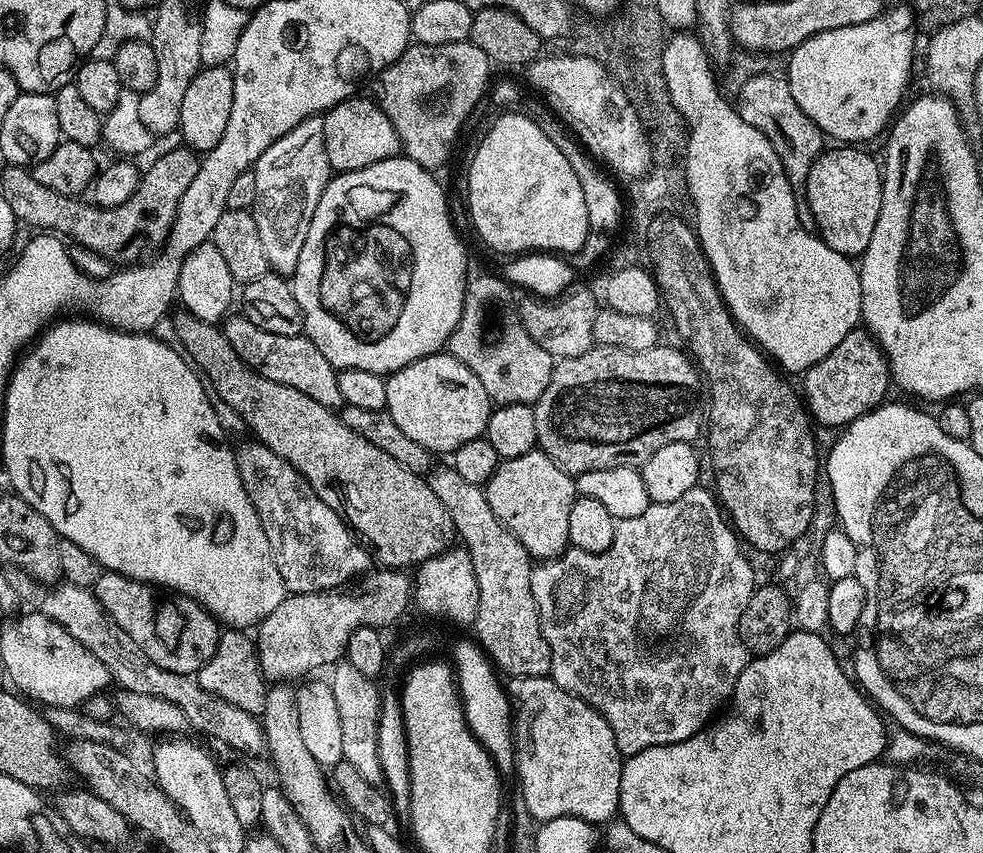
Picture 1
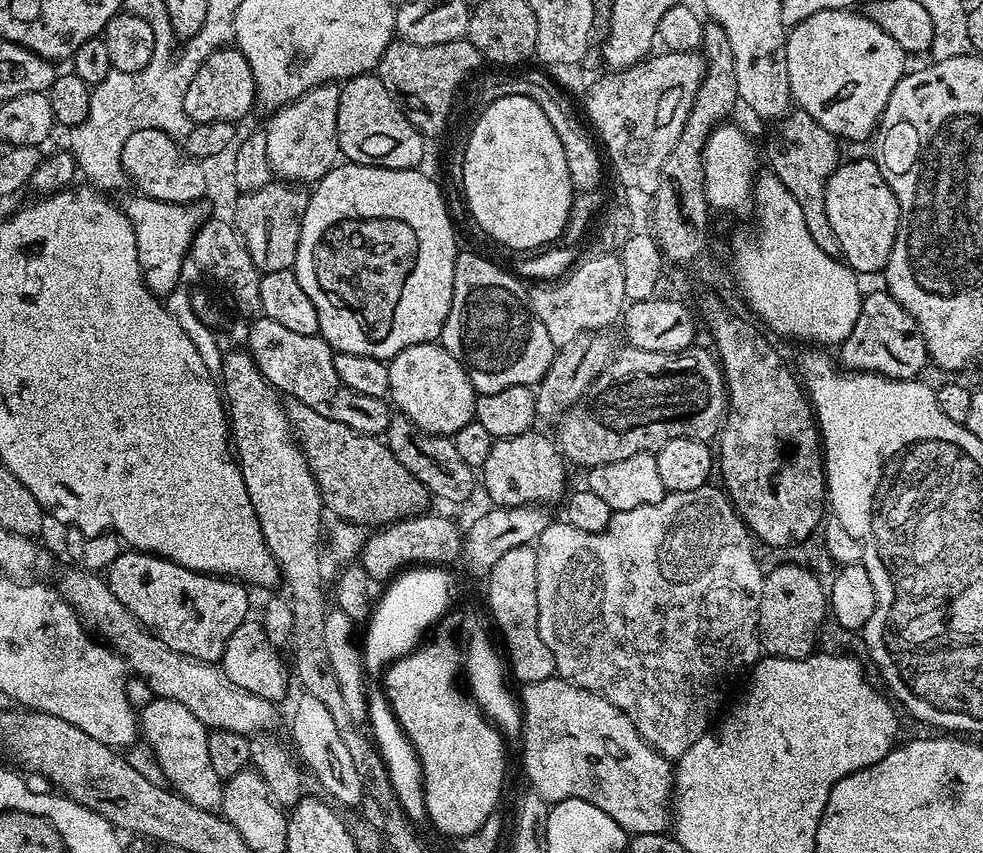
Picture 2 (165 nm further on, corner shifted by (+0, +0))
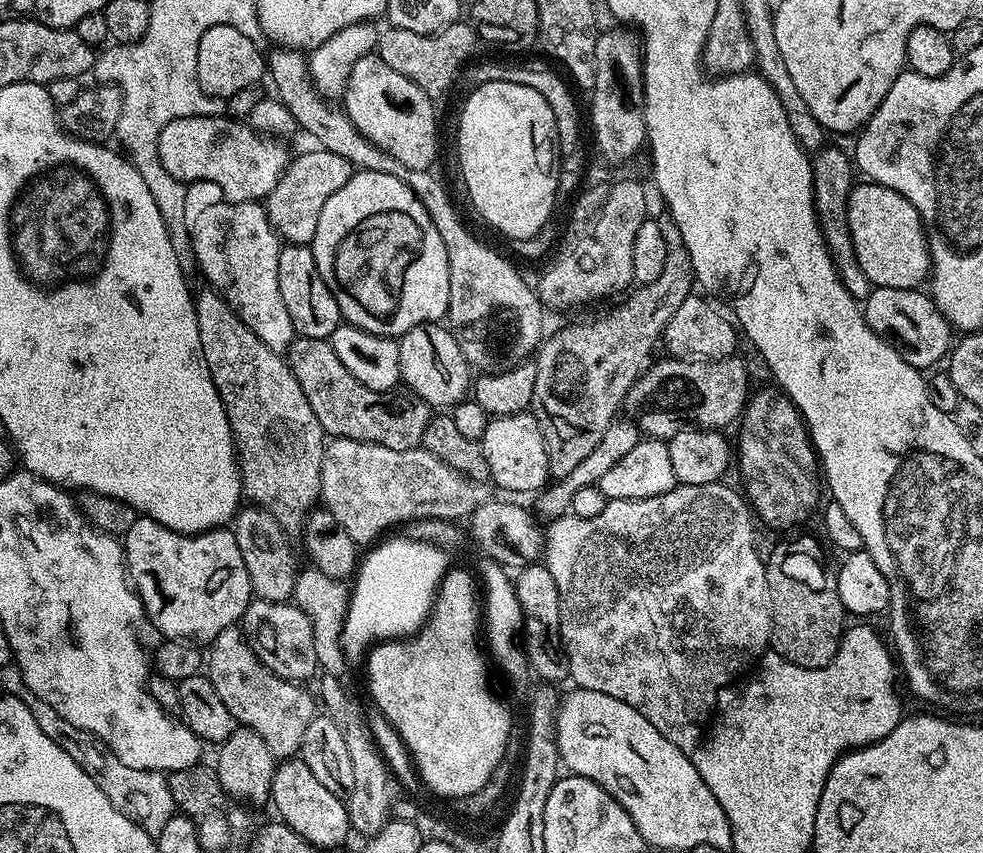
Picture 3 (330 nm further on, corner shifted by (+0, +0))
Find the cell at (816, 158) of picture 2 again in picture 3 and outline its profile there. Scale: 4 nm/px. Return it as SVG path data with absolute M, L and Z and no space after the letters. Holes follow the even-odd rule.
M825 146L811 157L812 177L814 178L814 206L816 207L816 217L820 223L820 229L824 235L824 241L828 247L830 258L836 267L836 279L846 286L846 290L858 302L868 299L874 285L870 278L858 266L858 256L854 254L854 244L850 238L850 226L848 225L848 199L854 187L852 172L854 164L840 148Z

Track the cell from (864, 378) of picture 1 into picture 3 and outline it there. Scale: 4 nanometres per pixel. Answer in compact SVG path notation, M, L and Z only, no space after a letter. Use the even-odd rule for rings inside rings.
M873 287L868 299L863 301L862 311L870 330L885 338L896 336L902 344L902 346L899 344L898 348L900 356L915 368L928 370L935 367L936 362L945 359L951 347L951 325L938 310L931 295L921 289Z

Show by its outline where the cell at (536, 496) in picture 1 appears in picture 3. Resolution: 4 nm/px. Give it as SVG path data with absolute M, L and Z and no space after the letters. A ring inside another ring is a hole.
M525 410L509 416L497 416L489 419L484 431L482 447L492 484L494 482L508 492L536 494L549 483L546 446L542 438L542 430L531 411Z

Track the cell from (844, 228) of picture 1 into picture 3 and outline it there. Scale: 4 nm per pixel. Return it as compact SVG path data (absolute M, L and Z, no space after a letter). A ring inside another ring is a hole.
M875 182L857 183L848 199L848 225L850 238L854 244L854 254L858 256L858 266L870 278L877 288L914 288L919 289L924 280L930 276L932 259L928 256L928 238L924 234L924 224L920 220L918 210L898 190L890 190Z

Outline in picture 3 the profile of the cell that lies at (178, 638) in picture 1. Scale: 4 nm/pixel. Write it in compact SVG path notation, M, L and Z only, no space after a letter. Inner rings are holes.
M143 514L122 537L124 566L139 596L147 623L173 641L211 642L222 630L233 627L254 599L250 574L242 562L231 527L208 532L175 532Z

